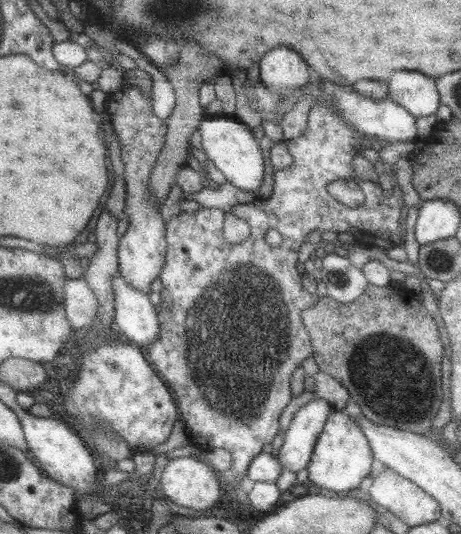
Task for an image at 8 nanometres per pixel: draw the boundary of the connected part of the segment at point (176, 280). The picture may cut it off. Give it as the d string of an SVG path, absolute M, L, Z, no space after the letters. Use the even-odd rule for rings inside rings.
M318 91L312 96L313 103L307 115L306 129L298 136L286 141L286 148L292 157L292 165L273 174L272 193L261 203L236 204L230 213L244 219L250 228L250 235L242 243L228 243L223 236L224 211L200 206L192 213L180 212L165 223L165 261L158 273L161 283L160 310L156 313L158 333L156 339L142 347L147 362L157 375L172 389L176 397L175 407L179 420L184 423L191 444L200 451L224 449L231 457L229 470L236 481L247 486L244 477L248 463L258 456L264 444L271 444L279 433L278 417L292 399L289 377L302 360L312 355L313 347L308 332L303 326L302 312L312 307L318 296L308 293L302 286L296 271L296 253L307 241L306 235L314 229L360 233L374 241L361 242L363 246L375 246L386 252L392 247L403 245L400 211L402 191L395 185L392 194L384 195L376 182L360 179L353 170L352 158L365 144L364 134L346 125L344 119L332 109L330 95ZM336 179L352 179L364 195L364 203L349 208L334 200L326 192L326 185ZM268 229L280 233L280 245L272 247L262 238Z

